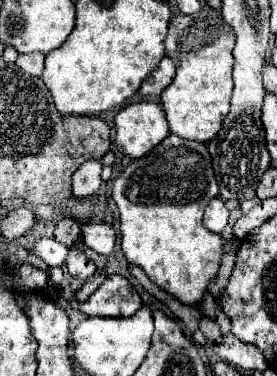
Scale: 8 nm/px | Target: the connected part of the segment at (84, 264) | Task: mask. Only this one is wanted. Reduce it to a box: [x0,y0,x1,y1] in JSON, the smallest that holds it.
[65,237,97,281]

